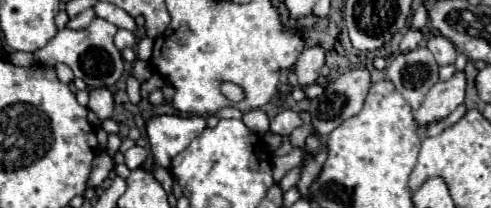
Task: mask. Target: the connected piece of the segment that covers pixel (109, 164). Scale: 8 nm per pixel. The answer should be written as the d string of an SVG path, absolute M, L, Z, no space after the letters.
M100 152L94 158L94 168L92 168L92 174L90 174L90 180L88 180L88 188L100 188L102 182L112 172L112 168L114 168L112 156L108 156L108 152Z

